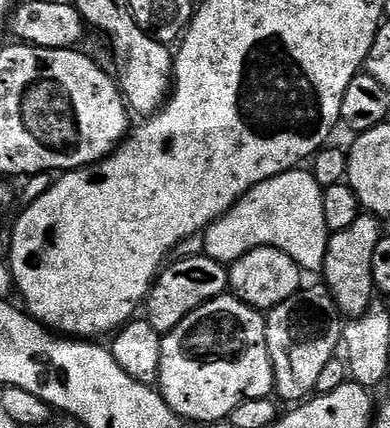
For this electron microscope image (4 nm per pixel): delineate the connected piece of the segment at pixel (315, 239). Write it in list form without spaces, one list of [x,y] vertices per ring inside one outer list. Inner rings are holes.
[[[308,168],[287,170],[270,180],[262,180],[262,184],[246,191],[221,218],[211,222],[202,231],[203,257],[220,262],[223,266],[231,267],[233,262],[242,260],[242,256],[246,256],[258,248],[274,248],[278,252],[286,252],[286,256],[290,256],[290,260],[294,260],[294,264],[298,264],[301,271],[323,271],[330,237],[326,215],[322,208],[323,195],[324,187],[318,184],[318,180],[314,180],[311,169]]]

